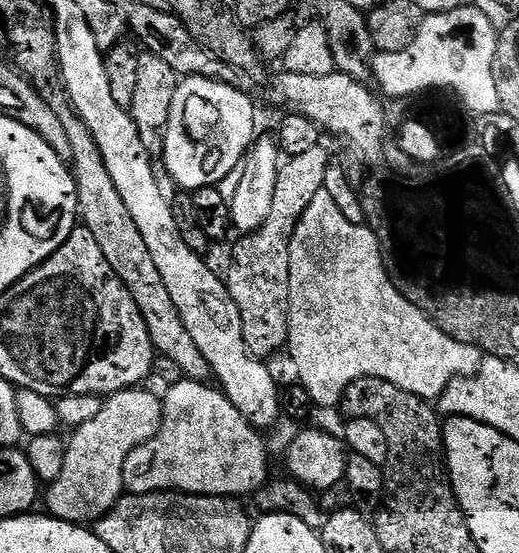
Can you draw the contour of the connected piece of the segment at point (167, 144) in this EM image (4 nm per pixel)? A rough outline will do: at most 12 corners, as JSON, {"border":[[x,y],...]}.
{"border":[[184,78],[161,162],[187,193],[252,148],[255,107],[230,82]]}

